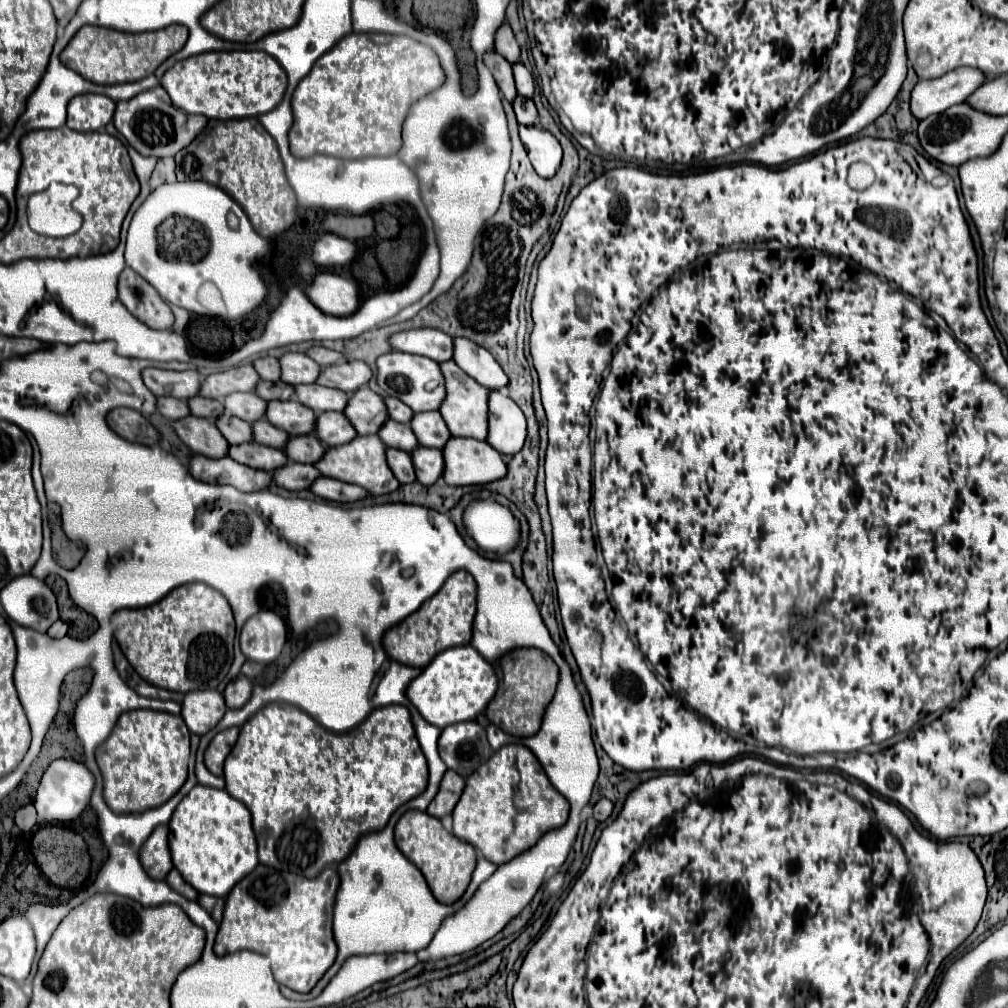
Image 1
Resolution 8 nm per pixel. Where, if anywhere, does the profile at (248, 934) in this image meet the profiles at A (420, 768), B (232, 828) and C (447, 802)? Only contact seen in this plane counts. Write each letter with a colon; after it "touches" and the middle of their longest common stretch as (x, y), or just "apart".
A: touches (296, 873)
B: touches (241, 879)
C: apart

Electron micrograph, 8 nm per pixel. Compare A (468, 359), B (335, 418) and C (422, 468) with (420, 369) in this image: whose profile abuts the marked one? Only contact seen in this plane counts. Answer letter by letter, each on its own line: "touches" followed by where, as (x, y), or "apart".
A: apart
B: apart
C: apart

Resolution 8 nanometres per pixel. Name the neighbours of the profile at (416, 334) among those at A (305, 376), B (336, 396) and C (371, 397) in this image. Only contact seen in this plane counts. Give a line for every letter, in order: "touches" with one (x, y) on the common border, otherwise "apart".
A: apart
B: apart
C: apart

